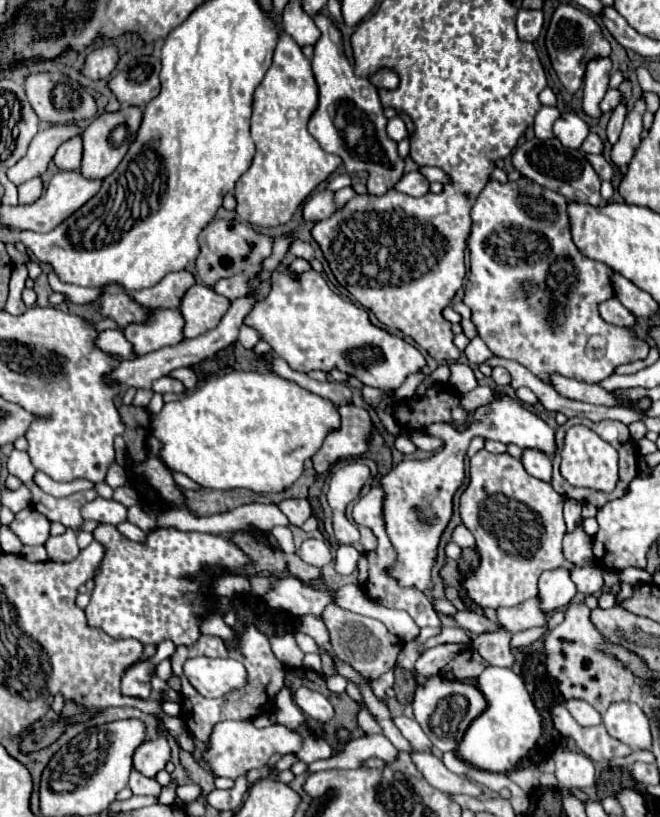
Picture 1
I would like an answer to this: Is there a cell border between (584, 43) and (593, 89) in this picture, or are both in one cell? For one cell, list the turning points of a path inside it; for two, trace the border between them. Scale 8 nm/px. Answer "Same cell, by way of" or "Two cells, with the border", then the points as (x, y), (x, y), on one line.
Two cells, with the border (581, 91), (587, 62), (590, 59), (597, 57), (598, 55), (610, 56)

